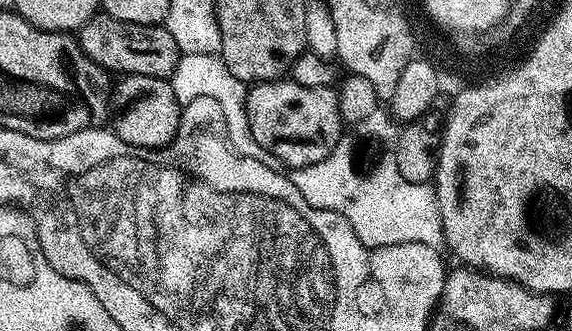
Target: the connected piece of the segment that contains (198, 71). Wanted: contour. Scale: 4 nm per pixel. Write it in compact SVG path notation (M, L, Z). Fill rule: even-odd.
M184 53L180 56L175 72L169 78L173 91L177 95L180 106L189 104L198 97L212 97L221 103L221 111L227 120L228 130L235 129L236 137L233 137L234 144L240 153L245 157L252 157L258 161L267 161L269 154L257 139L249 131L249 119L247 118L247 91L248 86L229 67L225 67L222 57L214 53Z

